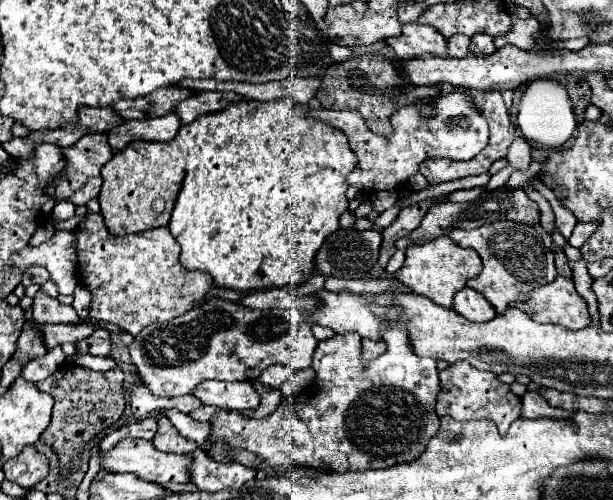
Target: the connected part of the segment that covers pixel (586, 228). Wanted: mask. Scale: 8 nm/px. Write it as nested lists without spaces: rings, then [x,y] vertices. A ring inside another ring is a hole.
[[[577,223],[573,235],[569,237],[569,243],[573,247],[581,247],[589,239],[589,235],[593,235],[593,229],[597,229],[597,223]]]

